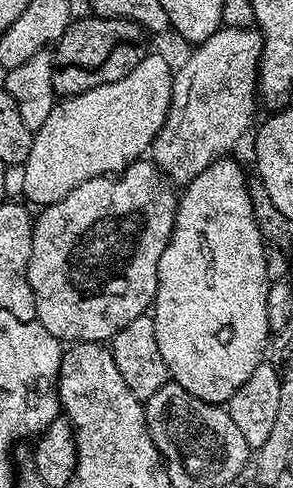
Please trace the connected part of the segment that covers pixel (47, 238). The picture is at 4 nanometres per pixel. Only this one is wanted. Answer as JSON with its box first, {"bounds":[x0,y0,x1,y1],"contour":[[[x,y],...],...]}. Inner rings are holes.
{"bounds":[28,157,178,345],"contour":[[[141,157],[136,162],[125,167],[119,174],[100,175],[97,179],[82,181],[78,189],[74,189],[62,201],[52,203],[43,208],[35,216],[32,225],[32,248],[30,249],[30,261],[28,262],[28,280],[30,289],[34,289],[34,301],[36,302],[36,319],[50,332],[55,339],[63,341],[65,344],[72,345],[77,341],[82,343],[100,343],[101,341],[111,340],[112,336],[117,335],[134,317],[145,314],[153,306],[158,289],[158,261],[166,249],[166,245],[172,236],[174,221],[176,220],[176,208],[178,206],[177,192],[172,192],[173,184],[169,176],[165,175],[155,163],[147,158]]]}

